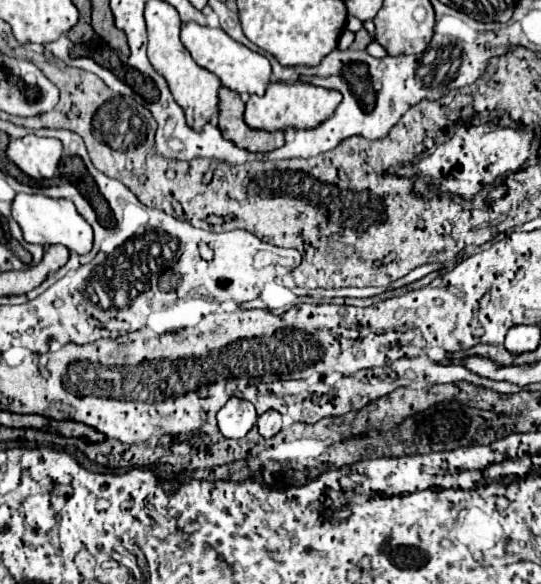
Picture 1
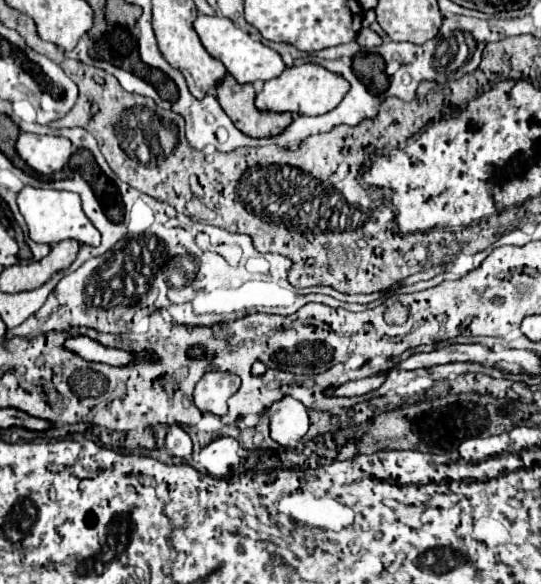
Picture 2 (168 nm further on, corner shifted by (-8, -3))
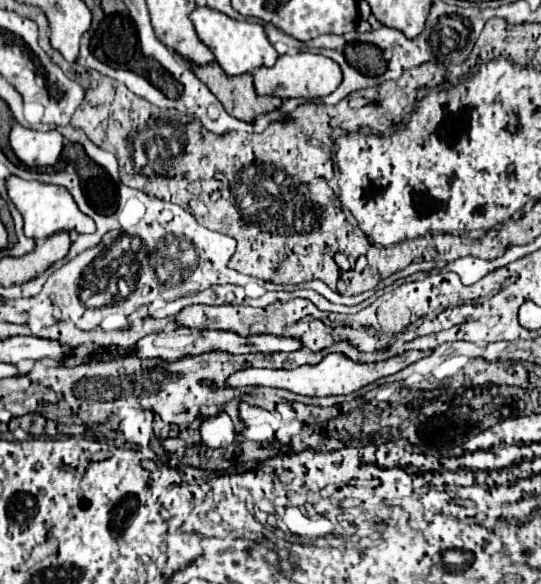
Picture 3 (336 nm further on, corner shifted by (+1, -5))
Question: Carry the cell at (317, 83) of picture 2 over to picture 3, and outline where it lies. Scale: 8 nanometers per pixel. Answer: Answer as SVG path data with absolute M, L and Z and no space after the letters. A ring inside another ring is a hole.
M300 51L294 55L280 55L274 67L260 67L254 71L254 87L258 93L272 93L282 99L290 97L324 97L342 83L342 69L336 61L324 55Z

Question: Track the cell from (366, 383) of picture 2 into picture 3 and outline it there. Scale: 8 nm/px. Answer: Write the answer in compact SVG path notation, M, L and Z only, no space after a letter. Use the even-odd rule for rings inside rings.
M406 351L402 355L396 355L396 357L378 361L378 363L358 363L358 361L348 359L344 353L328 353L320 363L302 365L302 367L296 367L296 369L254 369L254 367L248 367L248 369L242 369L242 371L236 371L234 375L230 375L224 385L226 387L268 385L268 387L280 387L280 389L288 389L288 391L294 391L294 393L300 393L300 395L314 395L314 397L346 395L346 393L352 393L352 391L356 391L356 389L360 389L364 385L374 383L376 379L392 375L392 373L404 369L406 365L426 357L426 355L430 355L430 353Z

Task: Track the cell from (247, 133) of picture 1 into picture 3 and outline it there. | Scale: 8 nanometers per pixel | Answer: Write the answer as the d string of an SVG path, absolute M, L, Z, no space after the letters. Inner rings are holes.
M216 61L200 67L196 67L196 63L190 63L190 69L196 73L196 77L200 77L208 85L208 89L236 119L254 121L256 115L274 111L282 103L280 97L258 95L250 73L228 77Z

